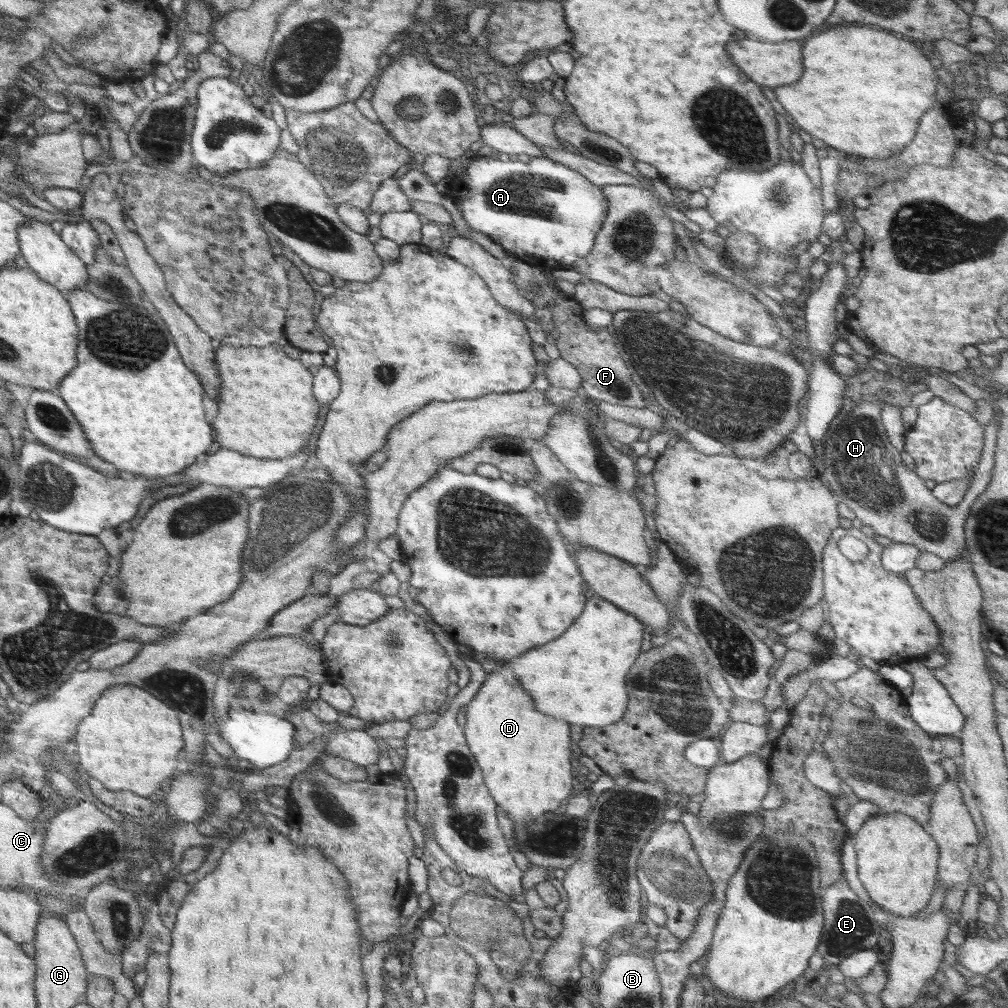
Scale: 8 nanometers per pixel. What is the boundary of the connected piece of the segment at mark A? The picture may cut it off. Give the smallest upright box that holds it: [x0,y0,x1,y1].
[448,156,608,272]

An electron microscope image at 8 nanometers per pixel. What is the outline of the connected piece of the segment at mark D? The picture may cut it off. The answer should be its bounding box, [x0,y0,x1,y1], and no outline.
[464,663,575,824]

